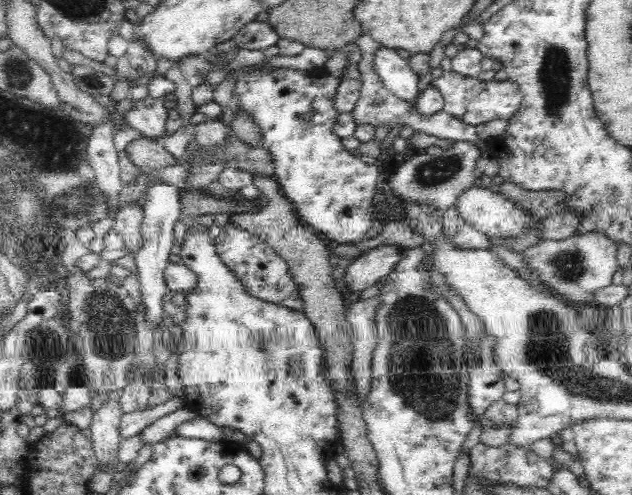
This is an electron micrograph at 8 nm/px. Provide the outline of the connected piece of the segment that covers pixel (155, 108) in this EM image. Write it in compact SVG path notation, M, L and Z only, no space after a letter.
M146 97L144 100L134 101L129 112L120 115L127 126L139 130L147 138L161 138L164 140L169 133L165 130L168 110L163 99Z

